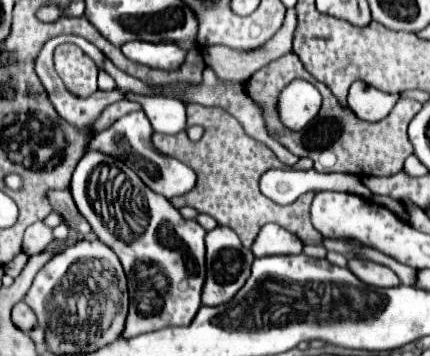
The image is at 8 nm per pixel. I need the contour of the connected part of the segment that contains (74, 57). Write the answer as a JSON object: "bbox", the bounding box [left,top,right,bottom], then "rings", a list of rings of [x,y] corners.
{"bbox":[56,44,98,96],"rings":[[[62,44],[56,50],[56,70],[60,74],[60,78],[66,82],[66,86],[78,94],[78,96],[88,96],[94,90],[98,90],[96,86],[96,78],[98,78],[98,68],[88,58],[88,54],[84,54],[78,46],[74,44]]]}

